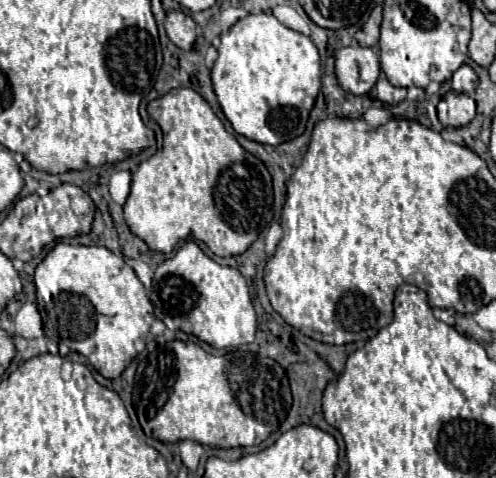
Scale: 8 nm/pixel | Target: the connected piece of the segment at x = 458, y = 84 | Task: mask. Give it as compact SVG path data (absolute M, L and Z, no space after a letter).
M462 64L462 66L454 72L454 76L452 76L452 88L454 88L456 92L474 94L476 86L478 86L478 76L476 76L476 72L474 72L468 64Z

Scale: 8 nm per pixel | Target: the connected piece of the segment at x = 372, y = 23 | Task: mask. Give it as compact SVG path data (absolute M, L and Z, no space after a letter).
M376 6L370 14L370 18L366 20L366 24L356 32L354 40L360 46L376 46L378 38L380 38L380 20L382 20L382 8Z

